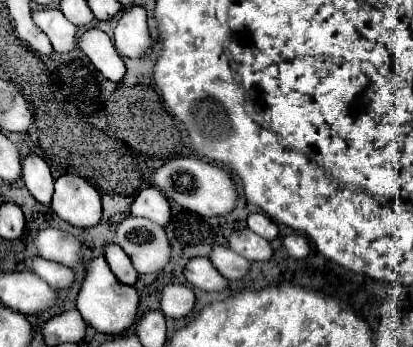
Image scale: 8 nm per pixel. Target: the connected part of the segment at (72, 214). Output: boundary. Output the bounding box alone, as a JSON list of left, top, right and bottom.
[50,173,102,227]

